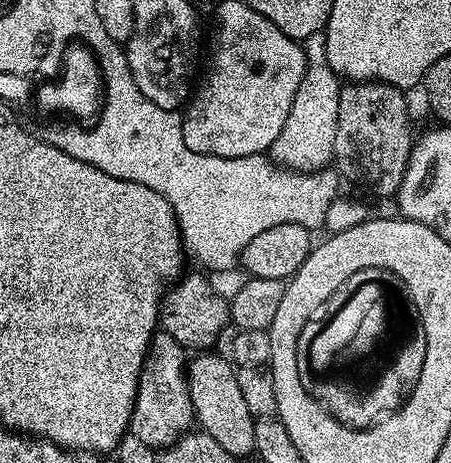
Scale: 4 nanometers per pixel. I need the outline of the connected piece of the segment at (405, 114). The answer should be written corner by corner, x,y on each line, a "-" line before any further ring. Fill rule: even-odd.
360,81
357,83
346,83
341,86
339,91
339,119
336,124
336,141
334,149
333,164
336,166
337,172
343,178
346,177
350,181
355,181
358,185
363,185
370,193
375,193
378,197
393,198
397,194
400,183
404,179
404,171
408,167
408,159
410,152
414,149
414,142
416,140
415,134
410,134
410,109
406,106
407,94
401,89
397,89
395,85
386,85
382,81

